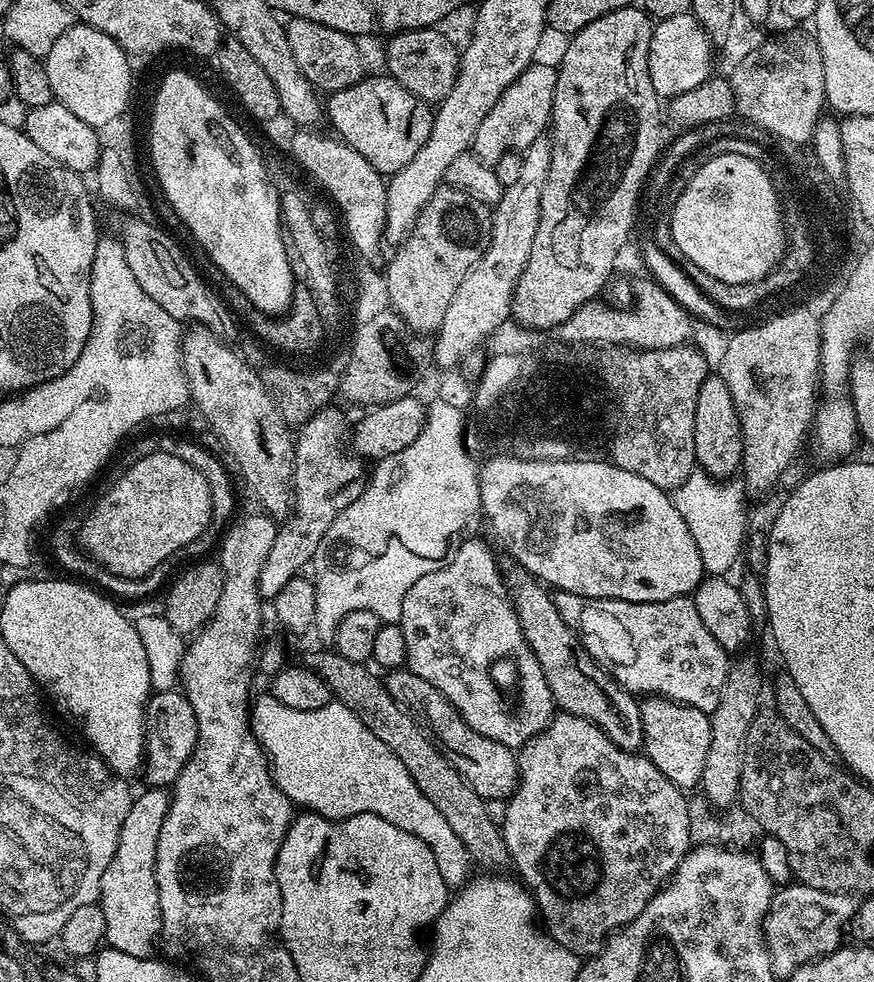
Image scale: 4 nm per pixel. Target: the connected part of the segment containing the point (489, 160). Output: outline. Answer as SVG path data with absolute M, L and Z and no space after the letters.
M534 62L506 90L498 102L494 102L494 110L482 118L482 126L478 126L478 134L474 138L471 151L483 164L495 165L498 158L507 152L523 150L530 146L539 136L549 131L554 106L554 90L556 89L556 68L553 65Z

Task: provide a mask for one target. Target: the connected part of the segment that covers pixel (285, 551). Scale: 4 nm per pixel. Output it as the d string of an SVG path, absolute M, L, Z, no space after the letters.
M327 406L313 413L307 421L299 425L298 431L295 433L296 457L294 458L294 478L292 479L294 503L286 523L281 527L285 528L281 532L279 529L273 535L270 551L266 554L266 562L262 562L261 597L276 596L278 590L282 590L282 586L286 586L286 582L290 582L290 578L301 575L305 571L304 567L316 560L318 546L322 542L326 530L330 530L334 518L338 518L338 514L342 514L342 510L346 510L346 506L350 506L350 502L354 502L354 498L358 498L358 494L362 494L364 489L366 468L364 472L363 466L365 467L365 465L346 447L346 441L350 436L350 420L348 424L347 418L334 407Z

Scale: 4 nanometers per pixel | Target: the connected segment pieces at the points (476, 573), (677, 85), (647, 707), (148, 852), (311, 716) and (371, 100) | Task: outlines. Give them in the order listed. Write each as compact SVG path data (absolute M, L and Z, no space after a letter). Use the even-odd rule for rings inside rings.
M461 539L446 566L422 574L402 598L398 623L402 634L406 634L406 666L441 692L478 734L516 750L548 727L554 701L536 655L524 643L524 631L502 575L501 561L496 561L486 541L468 539ZM508 657L515 661L519 672L520 705L516 712L508 708L505 693L493 685L490 674L496 660Z
M691 11L674 14L665 20L656 20L648 55L650 82L654 82L656 93L662 98L671 98L678 94L686 94L686 90L694 90L694 86L702 86L702 82L706 82L714 72L712 47L712 37L697 22Z
M659 694L641 699L639 706L644 731L643 755L647 756L650 762L654 762L654 766L658 766L658 770L662 770L662 774L666 774L670 782L674 782L674 786L678 786L681 790L689 790L688 788L692 787L695 789L702 778L702 770L706 770L706 754L710 750L712 721L709 713L692 708L688 704L679 704L677 700L668 700Z
M145 787L143 791L141 796L139 793L133 799L126 822L122 822L114 858L110 858L106 874L102 874L98 903L102 915L106 917L104 939L107 947L122 950L122 954L130 954L134 958L150 960L158 952L162 922L156 881L158 834L162 834L162 822L166 822L172 798L168 788Z
M264 690L260 697L250 704L250 723L252 732L263 746L272 769L272 779L291 800L293 805L309 812L317 812L327 820L345 820L358 814L378 814L378 818L386 818L398 830L406 830L406 834L414 834L414 838L422 838L426 846L430 846L430 854L434 854L434 862L438 862L438 871L448 884L449 889L459 890L470 879L470 857L466 846L462 846L462 838L454 834L454 829L438 814L438 806L418 790L414 778L410 778L410 770L394 758L390 746L386 746L379 738L374 738L366 726L346 706L335 702L322 706L322 710L290 710L290 706L282 706L271 691Z
M387 74L365 75L354 86L331 93L326 100L326 120L332 123L331 131L381 174L402 170L422 150L422 142L430 138L432 113L429 105Z

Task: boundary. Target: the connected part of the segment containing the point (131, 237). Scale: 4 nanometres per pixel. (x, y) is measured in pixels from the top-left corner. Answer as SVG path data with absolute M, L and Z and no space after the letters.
M128 220L121 226L118 239L124 245L126 262L134 278L138 278L138 286L142 286L142 290L146 290L146 294L150 294L150 298L154 298L154 302L158 302L158 306L170 314L170 318L178 322L192 320L188 322L196 326L215 325L220 310L222 312L221 305L214 299L208 284L196 272L188 257L176 253L178 244L171 233L155 223L152 225L144 220Z

